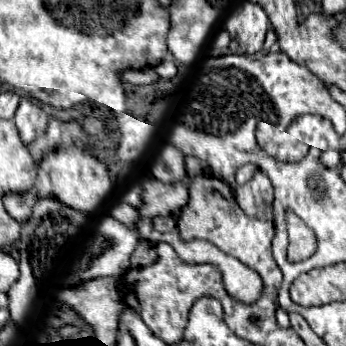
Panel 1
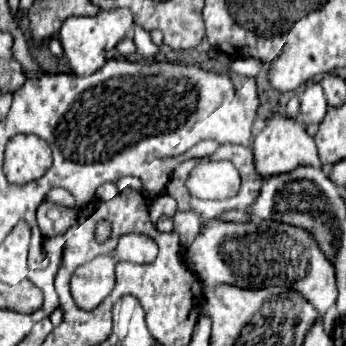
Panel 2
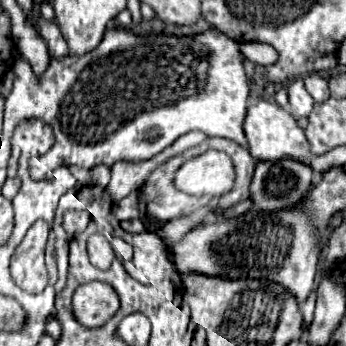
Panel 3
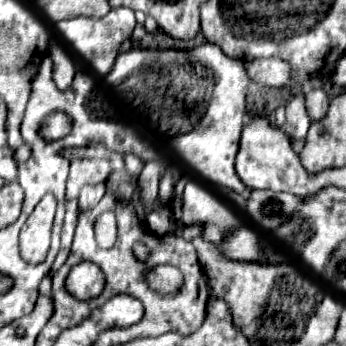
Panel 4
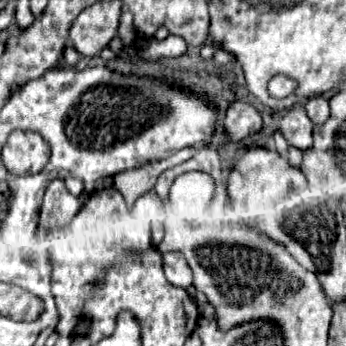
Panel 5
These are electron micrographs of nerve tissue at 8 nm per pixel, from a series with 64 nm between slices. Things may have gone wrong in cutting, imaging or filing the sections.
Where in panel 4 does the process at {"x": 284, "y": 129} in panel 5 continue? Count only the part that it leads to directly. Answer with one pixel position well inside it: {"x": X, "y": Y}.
{"x": 298, "y": 125}

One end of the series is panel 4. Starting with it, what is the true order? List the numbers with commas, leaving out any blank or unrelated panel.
4, 3, 2, 1, 5

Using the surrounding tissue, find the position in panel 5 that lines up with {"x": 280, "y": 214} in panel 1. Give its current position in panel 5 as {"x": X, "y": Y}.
{"x": 33, "y": 225}

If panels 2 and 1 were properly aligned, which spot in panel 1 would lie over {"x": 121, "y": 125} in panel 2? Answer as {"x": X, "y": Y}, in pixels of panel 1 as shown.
{"x": 209, "y": 102}

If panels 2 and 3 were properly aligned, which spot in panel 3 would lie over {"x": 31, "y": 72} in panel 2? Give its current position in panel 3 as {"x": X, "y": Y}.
{"x": 30, "y": 46}

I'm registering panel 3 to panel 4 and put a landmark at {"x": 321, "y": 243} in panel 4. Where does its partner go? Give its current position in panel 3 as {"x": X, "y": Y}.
{"x": 323, "y": 209}

